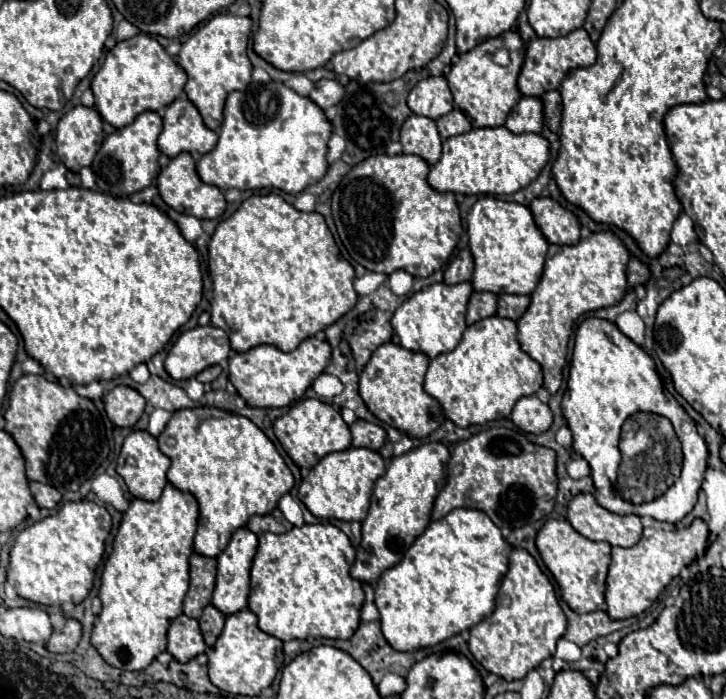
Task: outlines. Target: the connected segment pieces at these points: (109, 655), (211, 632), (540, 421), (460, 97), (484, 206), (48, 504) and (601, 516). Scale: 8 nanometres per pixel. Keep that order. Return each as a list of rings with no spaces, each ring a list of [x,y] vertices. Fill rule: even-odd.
[[[166,484],[162,498],[156,502],[146,502],[134,498],[130,508],[124,512],[118,534],[114,538],[112,554],[102,572],[100,600],[102,612],[96,618],[92,630],[92,646],[102,654],[102,658],[120,670],[144,670],[160,652],[166,650],[166,632],[170,622],[182,614],[182,600],[188,592],[188,558],[194,550],[194,534],[198,522],[198,502],[190,492]]]
[[[208,604],[204,608],[204,614],[200,618],[200,628],[202,628],[204,640],[208,646],[212,646],[216,642],[216,638],[220,636],[222,628],[224,628],[224,620],[226,620],[226,616],[220,614],[220,610],[216,610],[216,606]]]
[[[524,396],[512,410],[512,422],[530,434],[542,434],[552,424],[552,412],[548,404],[540,402],[538,396]]]
[[[504,32],[496,38],[484,40],[480,46],[476,46],[470,52],[460,54],[458,60],[454,60],[454,64],[450,66],[446,80],[448,80],[450,92],[454,96],[454,106],[472,118],[474,128],[484,128],[484,126],[496,128],[506,122],[506,116],[510,114],[510,110],[516,106],[516,102],[522,96],[516,80],[518,80],[518,74],[520,74],[520,68],[524,62],[524,50],[526,50],[526,44],[518,32]],[[498,48],[508,50],[508,54],[510,54],[508,66],[494,64],[492,54]]]
[[[482,196],[468,212],[466,224],[474,256],[474,290],[494,294],[532,294],[544,270],[548,240],[536,226],[530,208],[518,202]]]
[[[30,482],[30,490],[32,490],[32,496],[40,508],[52,510],[62,500],[60,490],[56,490],[54,486],[44,486],[42,482]]]
[[[578,494],[570,500],[568,504],[568,522],[586,538],[590,540],[596,540],[596,542],[608,542],[612,546],[634,546],[640,538],[642,538],[642,522],[640,522],[640,516],[634,516],[634,514],[628,514],[628,516],[620,516],[620,514],[614,514],[610,510],[604,510],[594,494]]]

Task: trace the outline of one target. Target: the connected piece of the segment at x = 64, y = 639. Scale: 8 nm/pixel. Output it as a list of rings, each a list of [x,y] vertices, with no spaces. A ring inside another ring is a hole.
[[[70,618],[70,620],[66,620],[64,628],[52,632],[46,648],[48,648],[50,652],[56,652],[56,654],[72,652],[72,650],[78,646],[80,636],[82,636],[82,626],[80,626],[80,622],[76,622],[74,618]]]

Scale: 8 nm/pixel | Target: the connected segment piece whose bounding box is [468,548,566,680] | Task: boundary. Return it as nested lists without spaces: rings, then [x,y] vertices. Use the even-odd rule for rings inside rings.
[[[522,548],[510,554],[510,568],[496,596],[494,612],[470,628],[468,648],[472,656],[492,674],[504,680],[522,680],[556,650],[556,640],[566,632],[566,616],[556,592],[538,562]]]

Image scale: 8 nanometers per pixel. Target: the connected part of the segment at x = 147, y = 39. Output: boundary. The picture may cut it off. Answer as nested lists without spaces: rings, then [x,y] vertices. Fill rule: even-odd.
[[[140,32],[128,40],[118,42],[104,58],[102,68],[92,80],[96,110],[114,128],[128,126],[144,110],[160,110],[176,100],[186,84],[186,72],[176,60],[158,44],[156,38]]]

